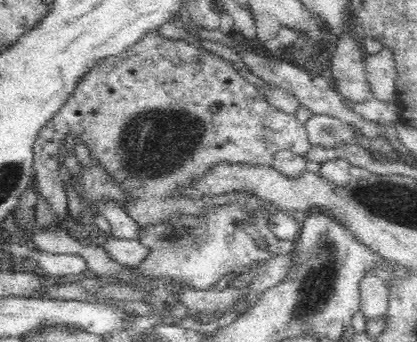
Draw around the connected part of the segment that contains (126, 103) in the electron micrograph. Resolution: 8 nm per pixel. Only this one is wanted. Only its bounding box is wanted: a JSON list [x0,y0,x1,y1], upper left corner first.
[33,31,311,228]

